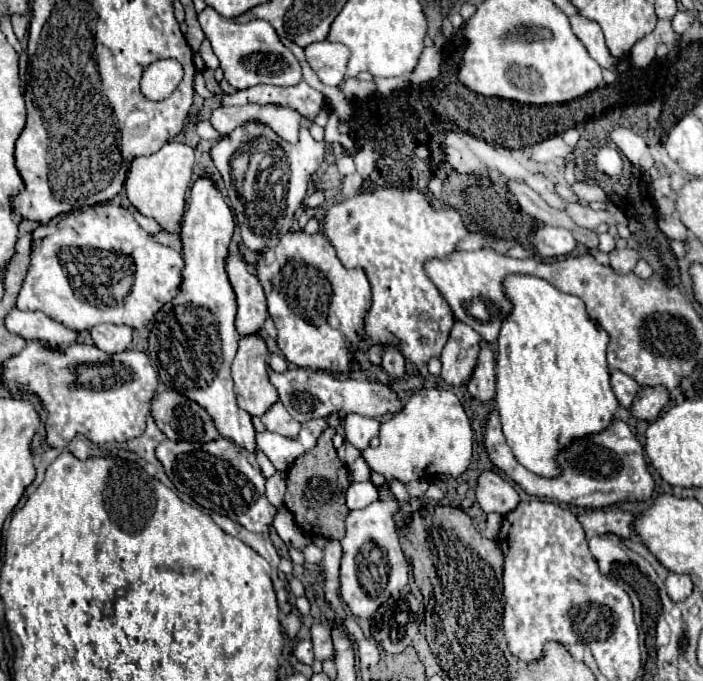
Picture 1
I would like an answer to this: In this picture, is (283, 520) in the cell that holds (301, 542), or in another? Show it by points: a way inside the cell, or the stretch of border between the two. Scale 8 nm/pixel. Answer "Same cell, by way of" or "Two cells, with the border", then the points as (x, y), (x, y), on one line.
Same cell, by way of (290, 532)

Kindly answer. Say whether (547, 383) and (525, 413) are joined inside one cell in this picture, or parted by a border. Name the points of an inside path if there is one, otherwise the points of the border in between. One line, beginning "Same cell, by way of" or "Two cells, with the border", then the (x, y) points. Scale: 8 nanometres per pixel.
Same cell, by way of (531, 395)

